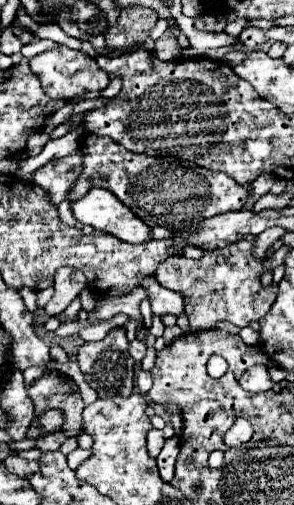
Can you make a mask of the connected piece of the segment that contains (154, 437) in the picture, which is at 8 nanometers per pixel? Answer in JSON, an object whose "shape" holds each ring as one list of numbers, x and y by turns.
{"shape":[[153,428,153,430,149,432,149,436,147,436,147,448,149,448,149,454,153,454,153,456,157,458,159,452,161,452,161,448,163,448,163,444,165,444,165,440,163,440,163,432]]}

